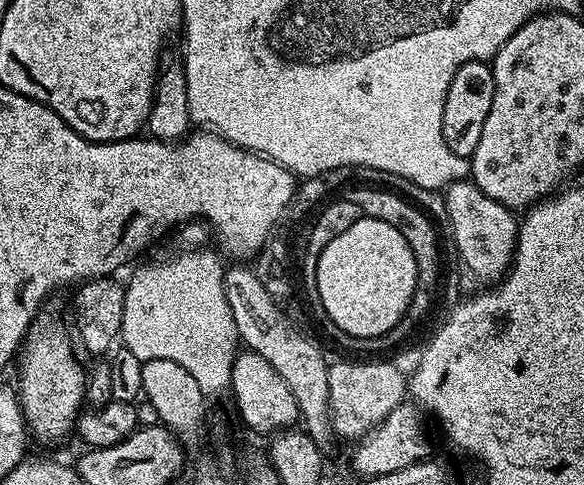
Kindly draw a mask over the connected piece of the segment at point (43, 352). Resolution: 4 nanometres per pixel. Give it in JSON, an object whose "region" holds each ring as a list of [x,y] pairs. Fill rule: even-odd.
{"region":[[[37,316],[27,328],[27,336],[23,338],[21,352],[17,357],[17,392],[28,430],[34,436],[36,433],[43,441],[59,441],[73,433],[76,428],[76,418],[80,416],[85,405],[84,386],[88,374],[84,367],[82,369],[79,366],[79,361],[75,358],[76,346],[69,333],[67,338],[62,323],[46,321],[44,317]]]}

